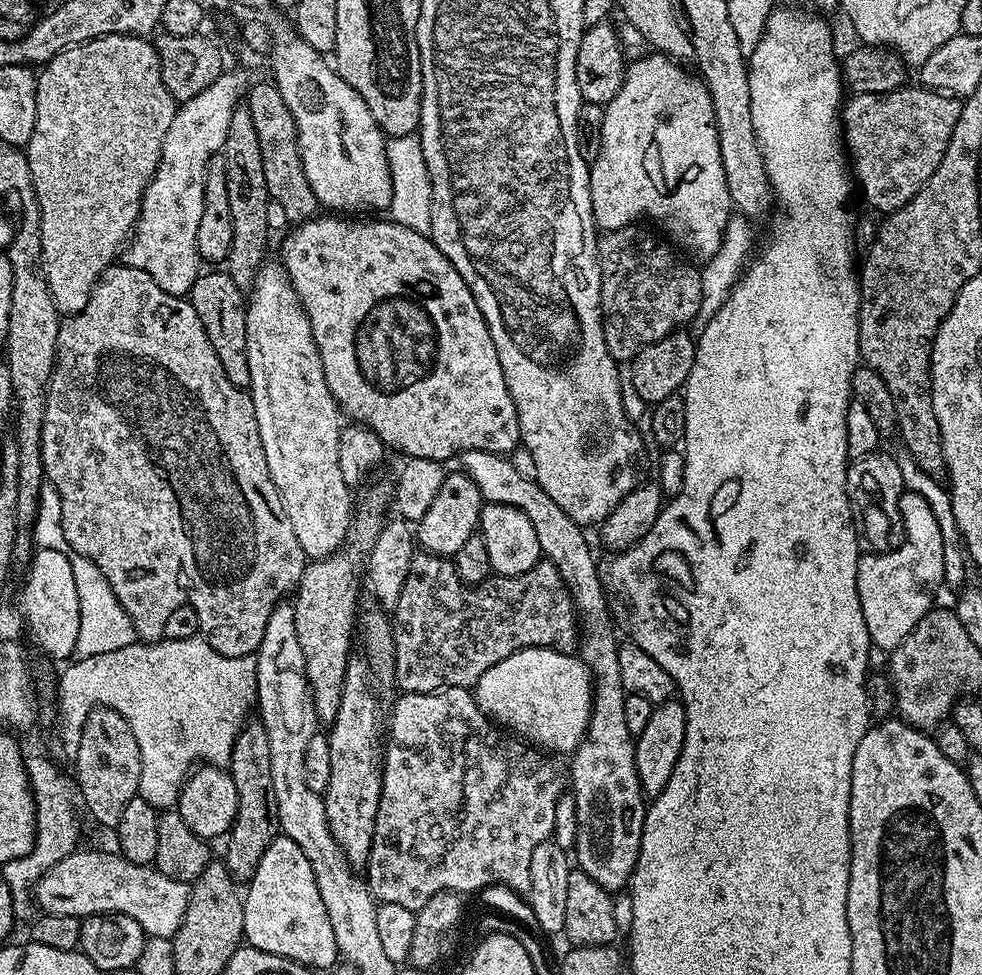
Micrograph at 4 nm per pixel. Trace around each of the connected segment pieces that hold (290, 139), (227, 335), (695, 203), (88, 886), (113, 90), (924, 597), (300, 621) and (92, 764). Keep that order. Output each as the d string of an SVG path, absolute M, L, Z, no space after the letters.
M275 83L256 84L248 92L246 103L254 118L254 130L258 130L258 146L262 150L262 170L266 174L269 197L285 207L289 221L303 222L317 215L318 205L310 182L306 182L306 170L302 170L302 158L298 146L298 130L282 94Z
M204 270L196 277L190 299L194 310L198 310L198 318L202 318L202 326L206 326L206 338L210 338L214 354L218 354L218 362L222 362L226 378L230 378L234 386L247 390L250 386L250 358L246 358L245 293L234 286L234 278L230 278L227 271Z
M651 54L645 60L636 60L627 65L624 81L614 94L614 98L604 108L604 121L602 122L602 138L600 139L600 153L596 160L591 161L588 174L588 185L590 186L590 198L592 199L592 217L596 219L597 229L601 233L613 232L619 228L626 228L635 225L643 216L649 216L652 220L668 220L664 228L673 236L671 239L677 245L689 248L692 252L700 255L701 261L709 260L722 246L724 231L728 225L728 217L733 215L732 199L730 190L726 190L726 174L722 170L722 154L718 150L718 130L716 129L716 119L714 118L714 106L705 86L699 75L690 73L684 69L683 63L677 62L671 56L663 54Z
M77 850L62 858L34 887L34 900L41 913L97 916L103 912L126 914L142 926L145 937L173 937L186 914L189 885L166 878L154 866L135 864L112 852Z
M110 34L87 40L84 44L75 44L73 48L58 53L39 69L36 77L36 121L34 134L30 134L30 142L26 145L26 155L30 162L30 174L34 178L34 190L40 207L42 258L46 278L50 294L54 298L54 306L65 317L74 316L83 310L98 278L121 255L122 249L133 235L136 219L140 217L140 203L144 191L149 182L156 177L156 167L162 154L162 142L166 138L166 130L170 130L170 122L174 122L177 107L178 101L172 97L170 90L166 90L166 82L162 82L162 66L158 62L156 45L151 39L142 36Z
M905 490L900 495L900 516L904 520L904 541L892 552L873 552L861 555L858 562L858 602L862 604L862 618L866 618L866 630L873 649L881 648L890 654L922 622L922 618L932 611L937 603L936 591L944 584L942 574L942 530L930 511L930 506L920 494Z
M386 480L372 482L361 494L359 492L343 547L322 559L309 561L294 589L294 626L306 661L306 676L314 698L316 717L324 724L336 719L341 706L346 666L352 657L352 640L354 644L358 618L358 592L360 584L362 588L369 552L384 528L388 516L386 508L393 498L393 483Z
M112 707L93 708L82 726L82 738L74 759L74 784L79 799L84 799L89 814L102 827L114 830L118 826L118 818L122 818L122 806L139 793L142 778L142 754L138 750L134 730L130 730L130 722L126 722L126 718Z

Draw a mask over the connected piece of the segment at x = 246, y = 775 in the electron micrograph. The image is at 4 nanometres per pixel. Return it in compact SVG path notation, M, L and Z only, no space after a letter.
M245 723L236 736L232 759L228 761L226 768L231 772L234 786L238 789L238 814L228 831L228 849L222 856L222 862L237 882L247 882L256 872L258 862L262 862L266 846L270 846L270 842L281 835L278 798L274 795L274 781L270 770L270 738L266 738L263 724Z

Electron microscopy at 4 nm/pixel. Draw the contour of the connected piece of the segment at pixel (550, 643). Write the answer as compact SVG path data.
M417 551L410 562L410 574L406 574L406 582L402 582L402 594L398 594L398 602L394 605L394 619L392 620L392 633L394 634L394 670L392 676L400 687L401 693L405 692L438 692L442 688L467 688L471 689L502 658L510 658L523 648L549 648L555 652L575 653L578 648L578 617L576 604L572 601L570 590L566 582L562 582L562 574L551 564L549 560L541 558L530 570L526 570L517 576L497 576L492 574L480 584L465 584L456 572L456 565L449 557L436 556L433 552Z

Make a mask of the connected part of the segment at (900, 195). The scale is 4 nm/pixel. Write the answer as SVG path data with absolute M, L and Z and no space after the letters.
M905 86L893 92L856 94L843 105L842 135L850 157L850 171L858 192L872 208L887 214L906 206L938 170L950 134L958 126L961 101L923 86Z

